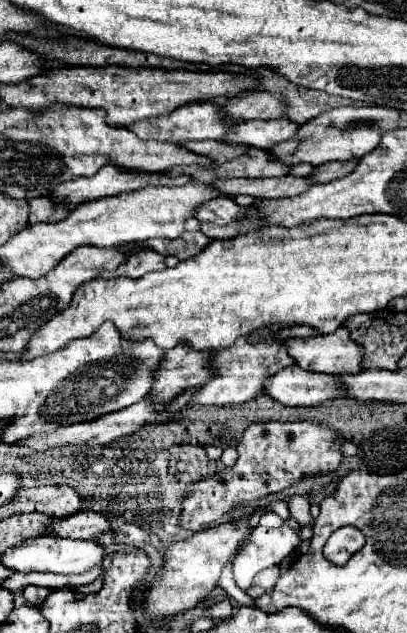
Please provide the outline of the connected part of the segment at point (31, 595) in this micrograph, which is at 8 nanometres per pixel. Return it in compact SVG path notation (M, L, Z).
M26 586L26 590L24 590L24 598L26 598L26 602L28 604L32 604L32 606L36 606L36 608L42 608L42 604L44 604L44 600L48 598L48 594L52 592L52 588L42 588L42 586Z

